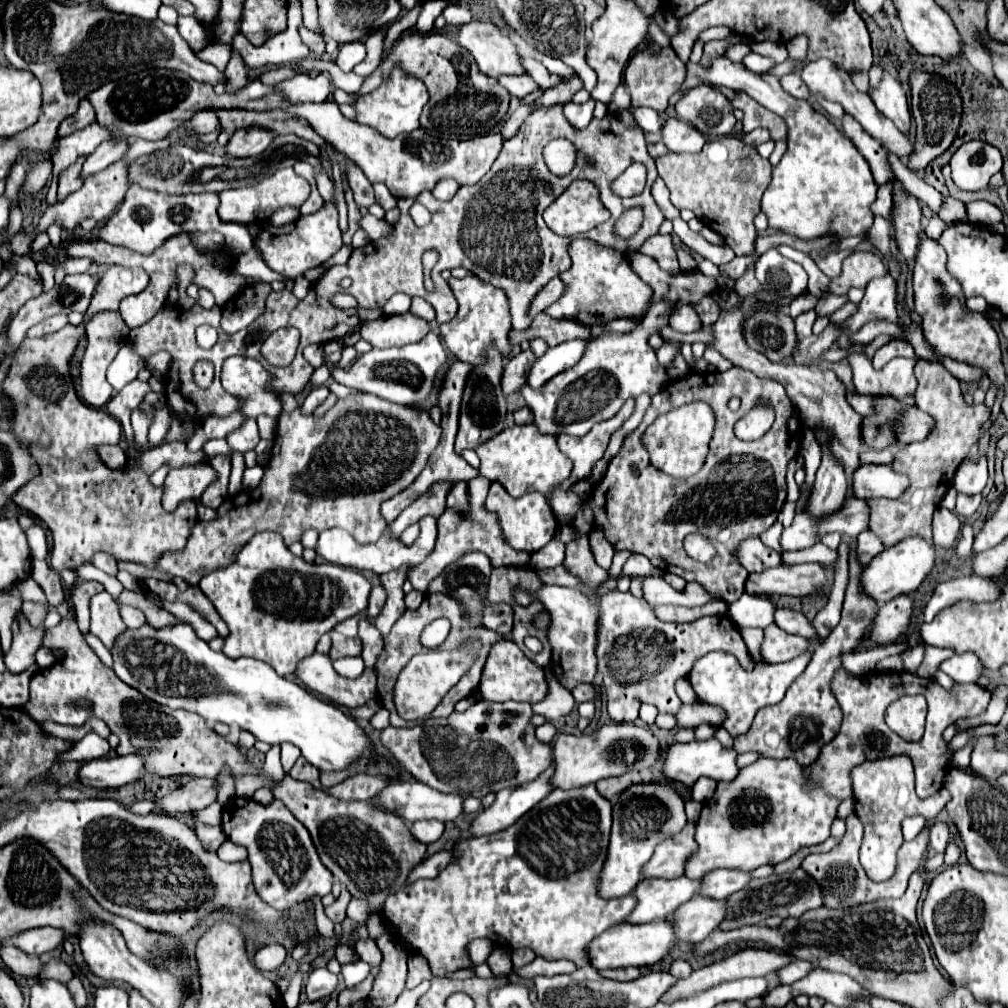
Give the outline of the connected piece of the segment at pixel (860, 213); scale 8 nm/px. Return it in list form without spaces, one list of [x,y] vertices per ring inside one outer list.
[[[724,55],[714,57],[708,67],[688,61],[686,79],[678,91],[694,89],[704,83],[744,91],[786,121],[787,150],[774,167],[772,181],[762,197],[762,211],[768,215],[770,227],[800,239],[814,239],[828,231],[840,237],[850,237],[872,227],[874,215],[870,205],[876,201],[878,185],[872,177],[870,165],[850,143],[850,139],[846,139],[824,115],[814,111],[808,101],[788,95],[778,77],[756,75],[746,69],[744,63],[734,63]]]

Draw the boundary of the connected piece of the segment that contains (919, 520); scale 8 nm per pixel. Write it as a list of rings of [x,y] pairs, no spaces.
[[[918,361],[914,367],[914,373],[918,379],[916,407],[934,419],[934,427],[924,443],[896,449],[894,467],[910,475],[910,491],[906,491],[902,499],[870,499],[868,501],[870,511],[872,511],[870,531],[882,537],[884,547],[892,547],[910,535],[922,535],[926,537],[926,541],[932,541],[932,535],[930,535],[932,515],[942,495],[952,487],[956,467],[966,457],[970,447],[978,441],[980,425],[986,419],[990,419],[990,413],[992,413],[992,409],[984,403],[966,405],[958,379],[952,377],[942,363]]]

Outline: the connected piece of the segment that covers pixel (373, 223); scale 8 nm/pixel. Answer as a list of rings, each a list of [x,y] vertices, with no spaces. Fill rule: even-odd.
[[[371,214],[363,216],[359,221],[359,226],[367,232],[372,241],[375,241],[378,237],[382,237],[382,235],[386,235],[390,231],[390,225],[384,219],[380,221],[380,219],[377,219]]]

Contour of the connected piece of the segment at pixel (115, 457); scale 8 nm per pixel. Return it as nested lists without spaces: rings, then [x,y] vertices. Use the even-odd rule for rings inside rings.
[[[102,445],[102,447],[98,447],[98,455],[104,461],[104,465],[110,467],[110,469],[114,469],[114,471],[124,469],[126,463],[128,463],[126,453],[118,445]]]

